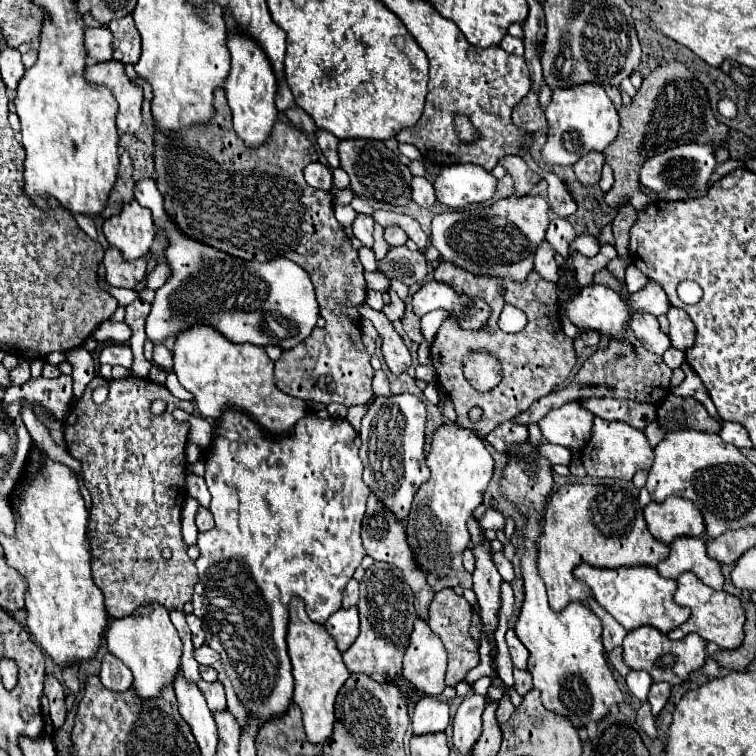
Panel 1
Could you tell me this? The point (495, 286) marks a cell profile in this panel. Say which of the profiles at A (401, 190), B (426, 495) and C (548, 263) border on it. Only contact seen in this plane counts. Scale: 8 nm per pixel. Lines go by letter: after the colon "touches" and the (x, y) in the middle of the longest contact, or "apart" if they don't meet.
A: apart
B: touches (470, 429)
C: touches (543, 278)

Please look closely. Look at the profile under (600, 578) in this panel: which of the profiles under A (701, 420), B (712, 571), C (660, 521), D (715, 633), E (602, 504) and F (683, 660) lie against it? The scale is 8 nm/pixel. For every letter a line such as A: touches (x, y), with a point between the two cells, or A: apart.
A: apart
B: touches (662, 575)
C: apart
D: touches (681, 605)
E: touches (604, 567)
F: touches (649, 626)

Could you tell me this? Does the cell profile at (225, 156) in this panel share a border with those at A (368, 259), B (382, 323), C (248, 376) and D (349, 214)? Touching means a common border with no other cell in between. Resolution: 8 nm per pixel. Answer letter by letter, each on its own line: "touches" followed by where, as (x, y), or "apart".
A: touches (360, 261)
B: touches (358, 310)
C: touches (283, 390)
D: touches (336, 218)

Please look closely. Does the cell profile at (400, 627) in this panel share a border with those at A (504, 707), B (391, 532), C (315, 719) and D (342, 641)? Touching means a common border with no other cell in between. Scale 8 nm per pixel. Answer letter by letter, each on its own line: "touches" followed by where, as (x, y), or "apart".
A: apart
B: touches (404, 580)
C: touches (345, 664)
D: touches (359, 630)

